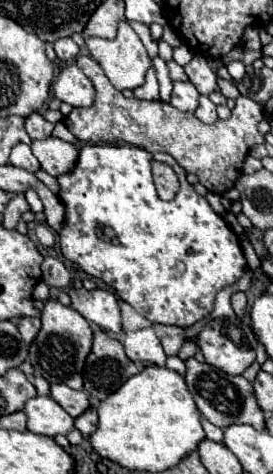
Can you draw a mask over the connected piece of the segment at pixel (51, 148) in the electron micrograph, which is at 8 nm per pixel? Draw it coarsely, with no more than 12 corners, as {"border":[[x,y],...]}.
{"border":[[56,137],[32,141],[32,153],[52,177],[70,173],[78,149]]}

